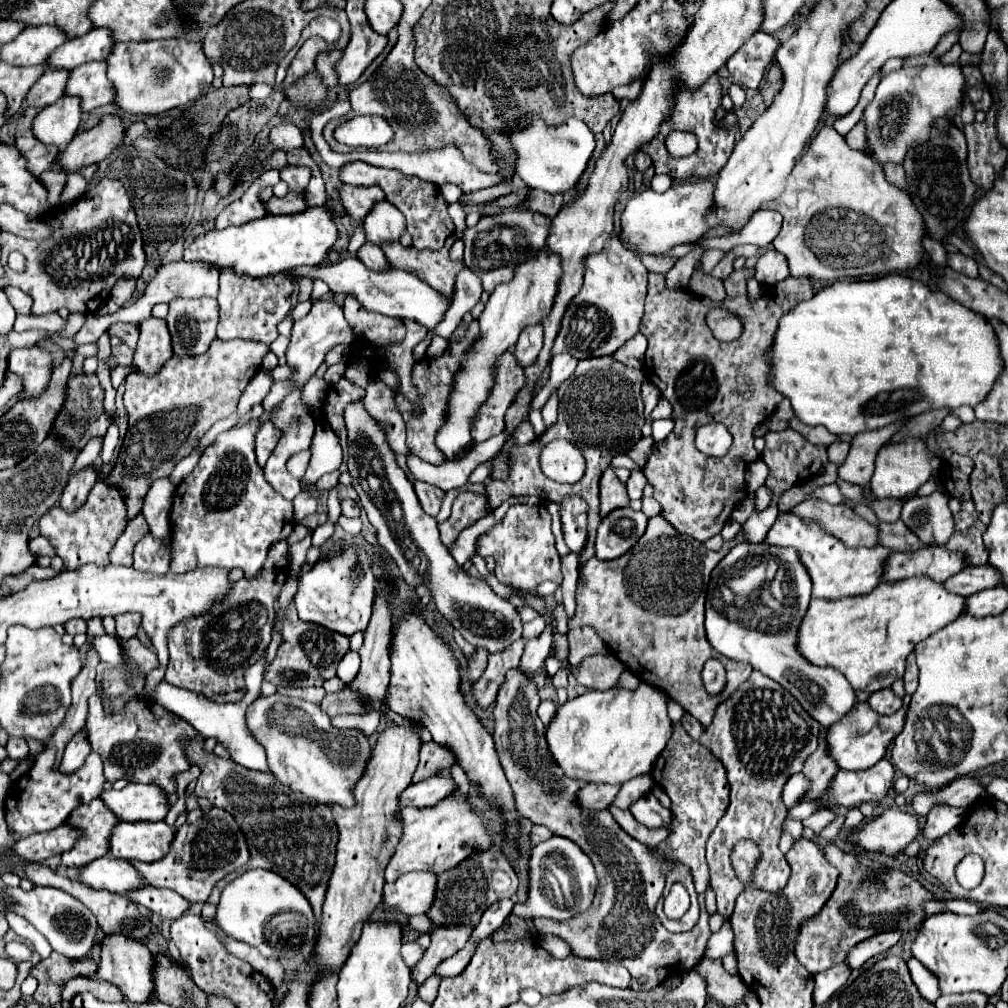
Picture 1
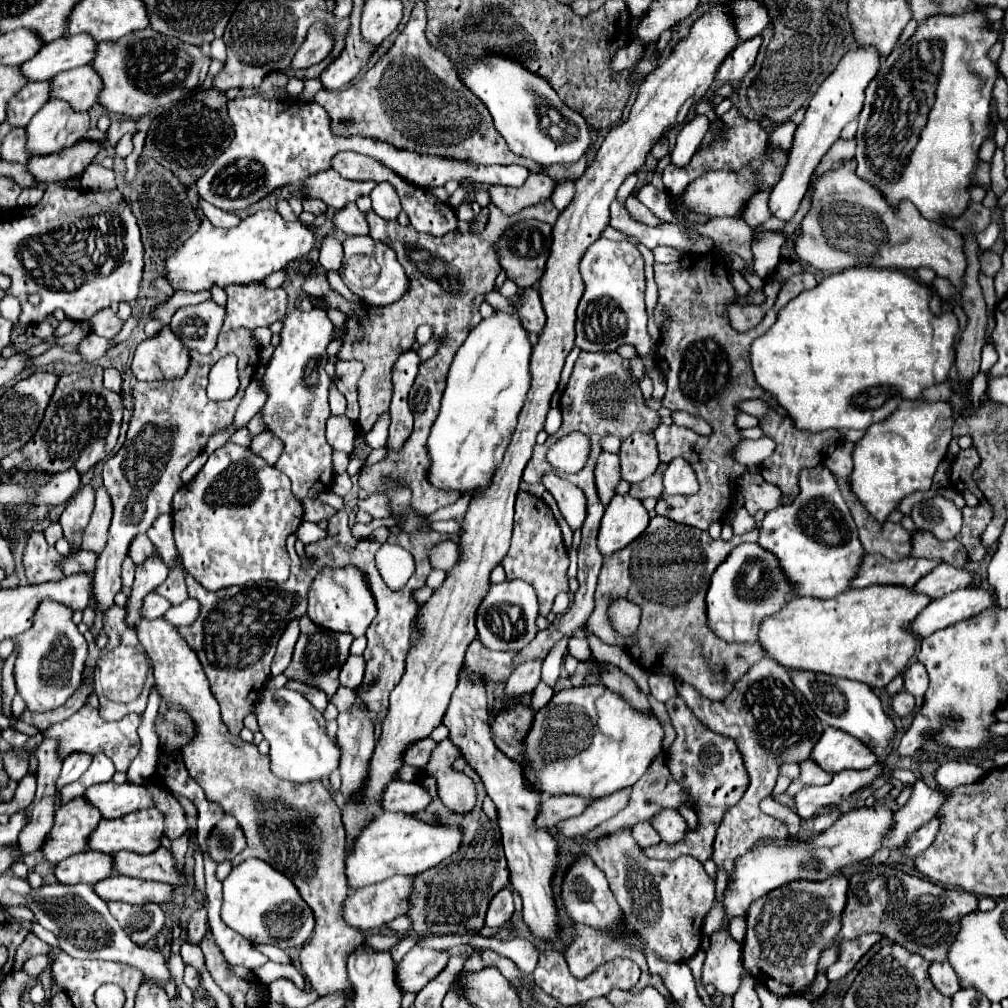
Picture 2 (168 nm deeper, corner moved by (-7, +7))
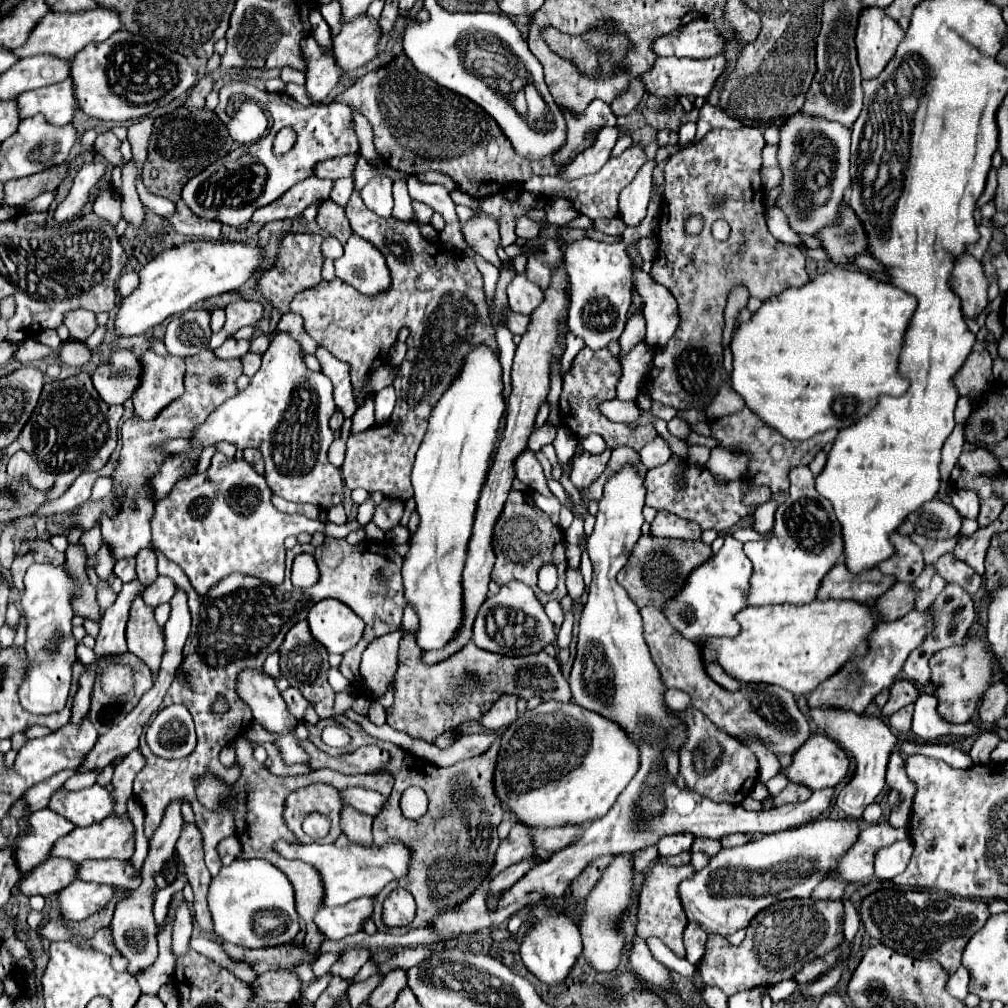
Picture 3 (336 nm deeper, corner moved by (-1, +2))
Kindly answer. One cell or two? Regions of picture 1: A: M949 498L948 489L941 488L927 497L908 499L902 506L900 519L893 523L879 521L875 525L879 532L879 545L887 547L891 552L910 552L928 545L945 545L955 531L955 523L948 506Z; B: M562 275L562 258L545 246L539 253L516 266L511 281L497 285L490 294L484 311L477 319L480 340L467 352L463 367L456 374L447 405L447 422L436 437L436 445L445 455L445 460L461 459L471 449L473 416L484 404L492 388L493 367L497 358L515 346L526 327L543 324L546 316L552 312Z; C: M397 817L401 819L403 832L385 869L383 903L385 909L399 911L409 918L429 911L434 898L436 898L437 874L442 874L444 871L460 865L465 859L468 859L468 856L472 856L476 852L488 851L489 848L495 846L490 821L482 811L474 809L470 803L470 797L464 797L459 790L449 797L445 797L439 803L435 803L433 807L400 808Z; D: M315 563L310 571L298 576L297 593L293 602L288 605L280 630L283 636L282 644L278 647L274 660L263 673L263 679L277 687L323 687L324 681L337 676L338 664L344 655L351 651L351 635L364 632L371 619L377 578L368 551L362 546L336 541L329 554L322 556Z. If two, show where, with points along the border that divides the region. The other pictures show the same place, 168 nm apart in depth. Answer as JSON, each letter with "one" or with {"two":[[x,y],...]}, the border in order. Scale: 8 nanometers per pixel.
{"A":{"two":[[901,518],[900,520],[925,545]]},"B":"one","C":{"two":[[437,873],[427,870],[413,870],[401,874],[393,881],[385,882]]},"D":{"two":[[294,601],[296,614],[304,621],[316,622],[349,637]]}}

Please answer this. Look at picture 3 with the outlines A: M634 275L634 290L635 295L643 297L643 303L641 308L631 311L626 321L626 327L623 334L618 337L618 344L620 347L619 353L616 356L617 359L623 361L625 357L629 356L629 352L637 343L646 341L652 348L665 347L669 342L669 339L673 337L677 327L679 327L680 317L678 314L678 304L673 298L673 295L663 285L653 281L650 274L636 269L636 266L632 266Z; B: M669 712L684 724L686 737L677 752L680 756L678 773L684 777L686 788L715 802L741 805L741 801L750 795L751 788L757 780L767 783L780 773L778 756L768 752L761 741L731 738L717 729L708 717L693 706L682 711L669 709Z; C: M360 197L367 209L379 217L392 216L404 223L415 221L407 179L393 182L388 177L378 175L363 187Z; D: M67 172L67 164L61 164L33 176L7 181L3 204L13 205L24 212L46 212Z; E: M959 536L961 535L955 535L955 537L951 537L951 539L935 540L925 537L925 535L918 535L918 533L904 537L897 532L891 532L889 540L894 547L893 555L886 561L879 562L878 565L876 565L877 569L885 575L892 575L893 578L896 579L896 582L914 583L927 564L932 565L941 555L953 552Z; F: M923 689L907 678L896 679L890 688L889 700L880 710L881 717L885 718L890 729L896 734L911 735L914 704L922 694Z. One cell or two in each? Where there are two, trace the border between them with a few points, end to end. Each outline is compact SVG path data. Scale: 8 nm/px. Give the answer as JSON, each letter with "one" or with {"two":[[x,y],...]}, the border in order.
{"A":{"two":[[641,308],[645,321],[644,340]]},"B":{"two":[[742,741],[749,747],[757,759],[758,779]]},"C":{"two":[[393,182],[391,186],[393,198],[392,215]]},"D":{"two":[[55,192],[45,191],[35,196],[22,209]]},"E":{"two":[[909,536],[920,549],[922,559],[926,564]]},"F":{"two":[[913,704],[906,704],[898,708],[887,719]]}}

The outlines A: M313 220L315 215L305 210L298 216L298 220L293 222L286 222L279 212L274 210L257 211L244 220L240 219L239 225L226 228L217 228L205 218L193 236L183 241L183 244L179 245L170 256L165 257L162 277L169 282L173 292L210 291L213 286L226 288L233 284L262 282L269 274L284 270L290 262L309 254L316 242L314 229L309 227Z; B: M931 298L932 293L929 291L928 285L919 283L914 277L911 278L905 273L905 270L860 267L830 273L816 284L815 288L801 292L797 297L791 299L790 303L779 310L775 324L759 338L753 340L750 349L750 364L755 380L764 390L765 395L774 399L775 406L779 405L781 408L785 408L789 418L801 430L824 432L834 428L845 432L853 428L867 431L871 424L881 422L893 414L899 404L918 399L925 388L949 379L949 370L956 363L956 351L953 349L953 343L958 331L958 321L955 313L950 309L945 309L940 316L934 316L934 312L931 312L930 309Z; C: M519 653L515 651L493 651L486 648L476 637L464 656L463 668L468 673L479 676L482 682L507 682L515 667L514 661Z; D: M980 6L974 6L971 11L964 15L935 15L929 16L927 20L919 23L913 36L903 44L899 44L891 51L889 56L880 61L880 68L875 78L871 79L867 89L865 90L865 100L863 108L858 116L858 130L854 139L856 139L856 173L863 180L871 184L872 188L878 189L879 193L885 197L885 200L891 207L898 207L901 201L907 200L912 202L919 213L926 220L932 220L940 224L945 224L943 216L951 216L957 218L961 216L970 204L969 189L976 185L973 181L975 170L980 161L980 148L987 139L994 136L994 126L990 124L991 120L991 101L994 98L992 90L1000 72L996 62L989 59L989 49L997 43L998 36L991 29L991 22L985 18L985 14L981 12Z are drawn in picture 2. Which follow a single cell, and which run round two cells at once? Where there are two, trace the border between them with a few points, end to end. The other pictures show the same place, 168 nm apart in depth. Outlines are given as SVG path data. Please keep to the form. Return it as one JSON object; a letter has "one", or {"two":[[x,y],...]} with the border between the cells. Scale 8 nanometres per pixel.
{"A":"one","B":"one","C":"one","D":"one"}

